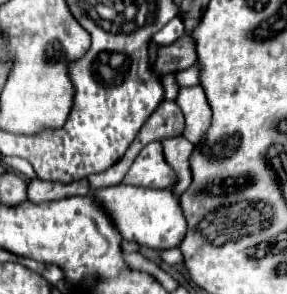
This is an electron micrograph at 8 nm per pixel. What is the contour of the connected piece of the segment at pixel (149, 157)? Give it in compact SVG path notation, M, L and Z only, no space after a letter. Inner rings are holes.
M149 143L139 153L123 183L151 189L171 189L175 185L175 173L163 157L161 143Z

